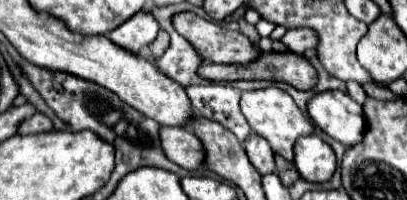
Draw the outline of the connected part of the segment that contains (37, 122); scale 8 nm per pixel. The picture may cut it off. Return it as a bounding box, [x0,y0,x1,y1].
[18,112,52,134]

